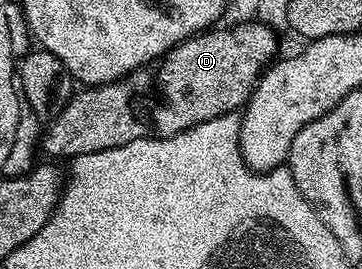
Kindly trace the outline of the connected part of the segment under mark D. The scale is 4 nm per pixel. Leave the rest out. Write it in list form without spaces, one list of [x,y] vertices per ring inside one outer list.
[[[254,20],[229,28],[213,28],[186,38],[163,56],[156,67],[156,76],[150,69],[134,70],[119,81],[107,85],[84,87],[76,91],[67,105],[44,127],[39,138],[39,146],[53,158],[72,160],[78,154],[103,152],[119,148],[131,140],[140,138],[170,138],[195,124],[215,120],[215,116],[234,113],[249,101],[254,86],[257,85],[263,71],[278,57],[278,31],[264,23]]]

